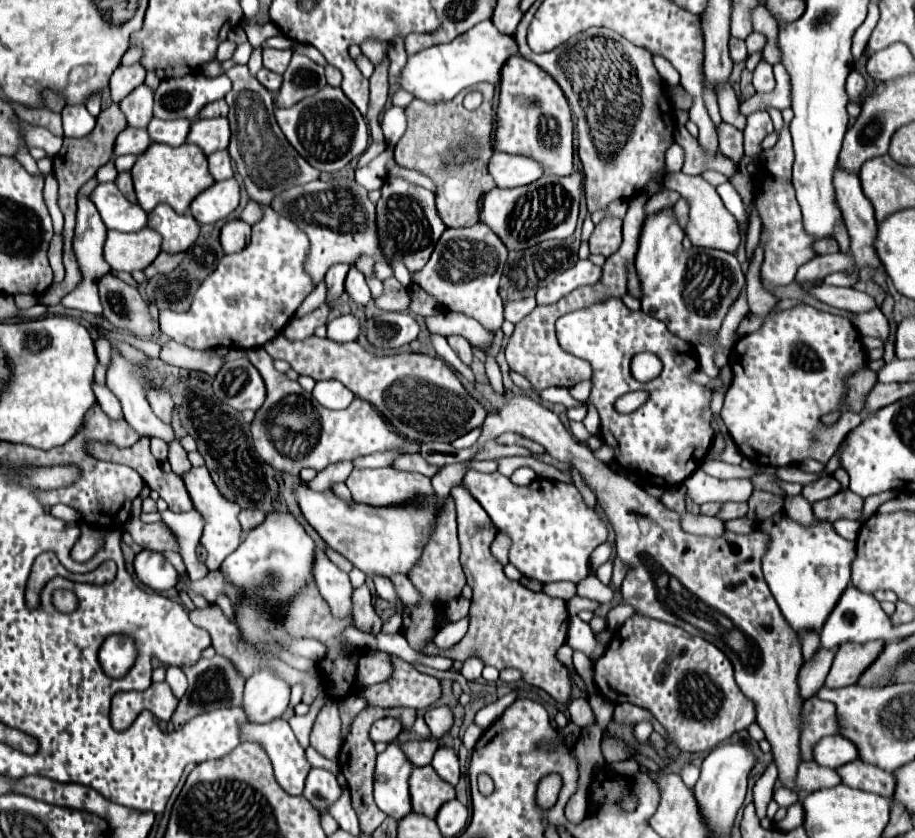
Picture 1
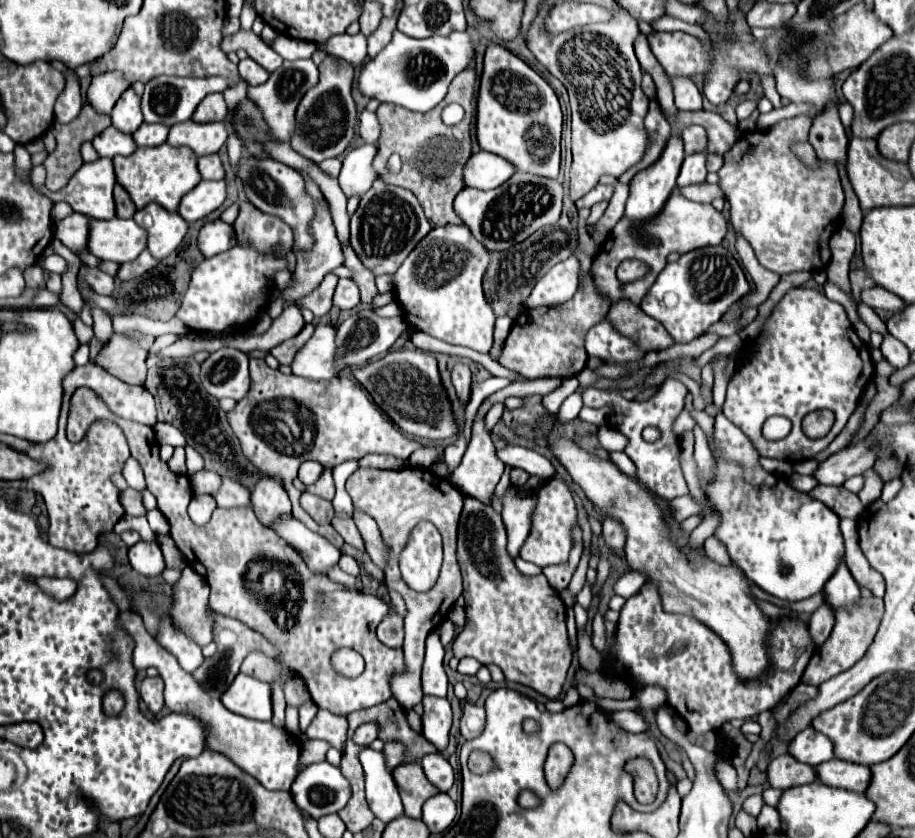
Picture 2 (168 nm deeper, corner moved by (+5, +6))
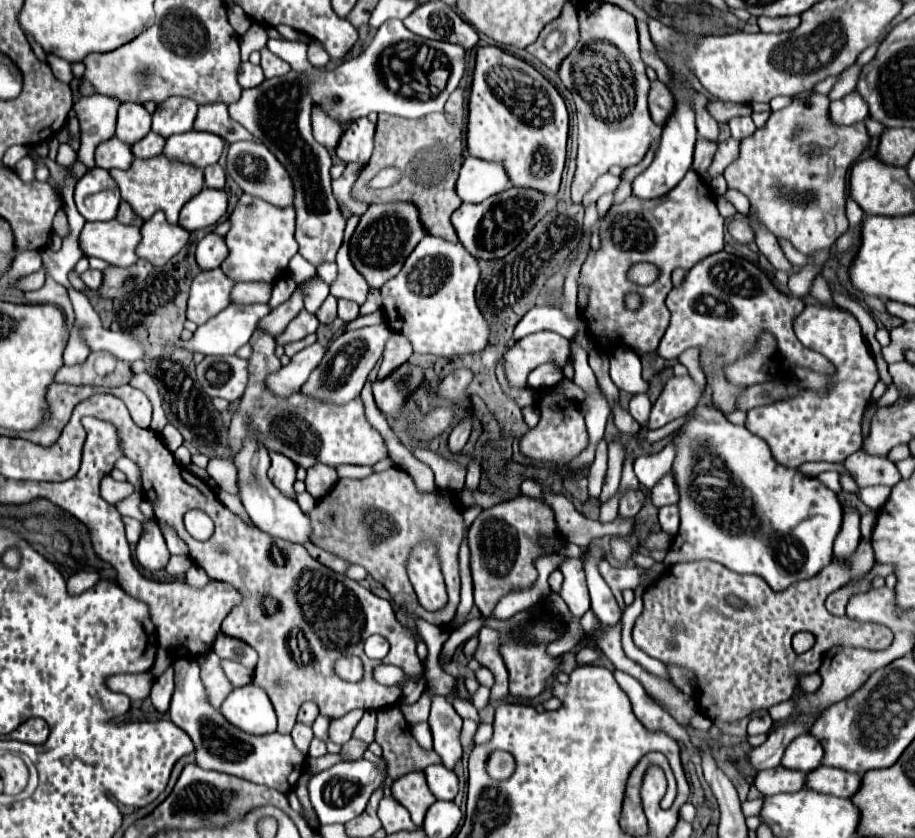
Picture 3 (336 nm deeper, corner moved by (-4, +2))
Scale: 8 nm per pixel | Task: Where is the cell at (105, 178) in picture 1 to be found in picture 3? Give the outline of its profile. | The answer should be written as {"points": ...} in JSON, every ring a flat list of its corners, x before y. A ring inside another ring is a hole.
{"points":[[101,93,83,97,73,105,79,125,81,125,81,147,77,155,89,169,95,167,97,145,115,135,115,121,117,121,119,105,121,101,117,97,109,97]]}

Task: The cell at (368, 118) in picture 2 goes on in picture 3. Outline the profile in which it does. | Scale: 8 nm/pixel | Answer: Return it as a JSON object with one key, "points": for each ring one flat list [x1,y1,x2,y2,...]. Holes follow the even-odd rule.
{"points":[[367,117,357,119,341,137,341,147,337,147,337,157,345,163,367,163,373,155,373,139,375,139,375,123]]}

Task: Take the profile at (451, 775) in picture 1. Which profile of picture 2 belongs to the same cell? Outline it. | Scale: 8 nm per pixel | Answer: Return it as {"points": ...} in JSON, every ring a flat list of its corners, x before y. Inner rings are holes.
{"points":[[432,753,426,755,422,759,422,769,428,777,428,781,438,787,440,791,448,791,454,783,454,771,450,767,450,763,440,755,440,753]]}

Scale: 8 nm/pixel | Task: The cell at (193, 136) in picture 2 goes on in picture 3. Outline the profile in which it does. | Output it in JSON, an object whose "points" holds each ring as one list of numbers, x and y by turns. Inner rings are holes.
{"points":[[189,131,189,133,179,133,169,137,163,153,173,161,177,159,195,165,199,169,205,169,219,161,225,145,227,141,215,133]]}

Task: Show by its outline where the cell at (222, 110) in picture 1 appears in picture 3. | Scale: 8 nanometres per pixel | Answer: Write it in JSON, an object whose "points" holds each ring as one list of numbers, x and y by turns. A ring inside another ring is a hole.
{"points":[[209,103,201,105,195,121,197,131,209,131,227,139,227,143,235,141,257,141,251,133,247,133,237,121,233,121,227,113,225,103]]}

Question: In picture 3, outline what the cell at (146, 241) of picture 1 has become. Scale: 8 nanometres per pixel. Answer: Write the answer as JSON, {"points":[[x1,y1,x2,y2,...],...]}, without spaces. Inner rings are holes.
{"points":[[117,219,105,223,85,223,79,245,87,257,99,257,109,265,131,267,139,257,135,253,141,241,141,229,123,225]]}

